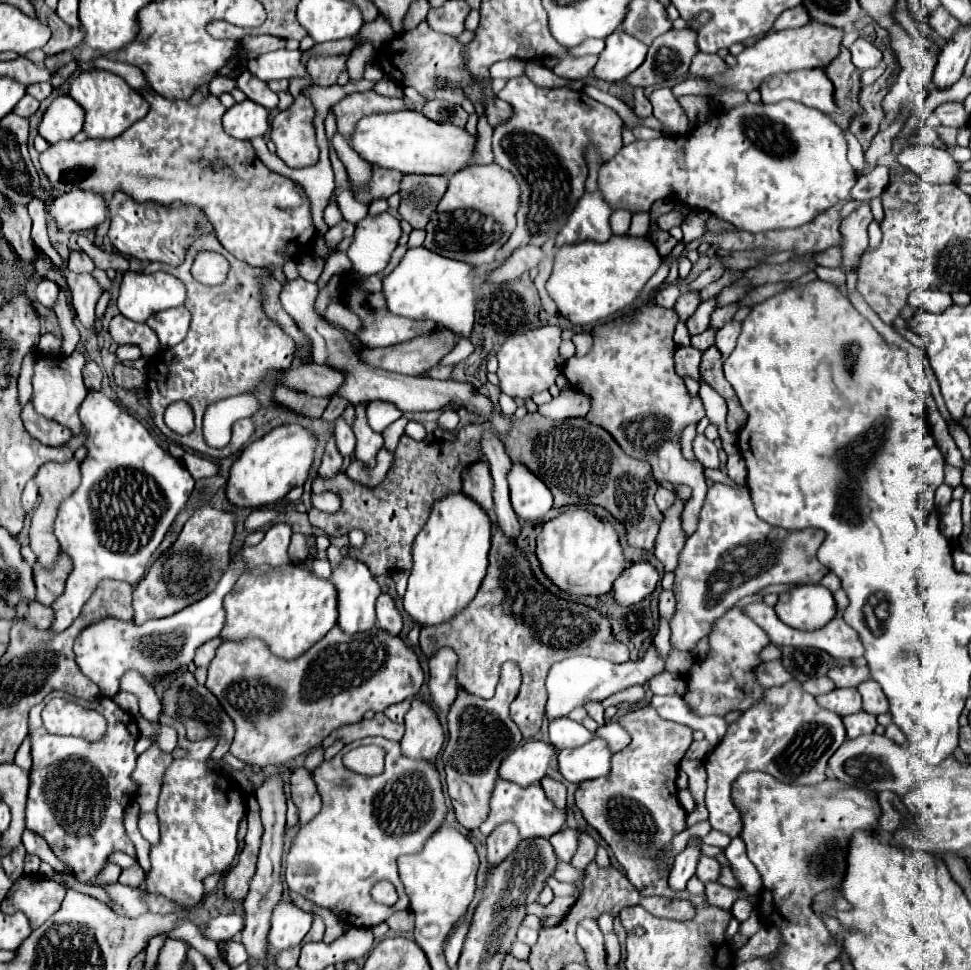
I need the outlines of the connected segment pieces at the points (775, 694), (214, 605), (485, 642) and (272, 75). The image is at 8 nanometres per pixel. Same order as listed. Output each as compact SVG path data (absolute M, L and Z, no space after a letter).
M792 680L780 688L766 690L760 702L756 702L728 726L726 736L706 760L706 808L710 812L710 826L730 838L740 836L742 820L740 812L732 804L730 788L742 772L762 770L786 784L818 784L826 780L824 772L828 758L840 748L844 740L846 730L842 718L818 706L816 698L804 692L798 680Z
M230 554L228 570L222 574L220 582L216 588L202 600L194 602L192 606L184 608L176 616L168 616L164 620L150 620L148 624L136 626L132 620L130 622L120 622L120 620L98 620L92 628L84 630L80 638L76 638L76 664L80 670L100 688L100 694L106 698L114 698L118 694L118 684L120 676L128 668L136 668L146 676L150 684L160 674L174 672L180 666L186 666L194 658L194 650L216 638L220 630L226 624L226 610L224 610L224 596L232 590L236 580L246 568L246 560L238 554Z
M482 460L480 464L472 464L472 468L464 470L462 490L488 514L492 522L488 572L482 580L480 592L476 594L476 600L472 600L472 604L460 616L456 616L456 620L452 620L452 624L420 630L420 648L426 658L432 658L444 646L452 648L458 654L458 682L466 692L478 698L492 696L504 662L516 662L522 670L522 686L514 702L516 714L512 714L512 720L528 740L538 732L538 726L544 718L548 700L544 682L552 664L578 654L626 662L628 646L612 636L610 620L600 610L554 596L544 588L542 582L538 582L524 552L516 548L516 544L498 526L496 514L492 510L492 476L488 462Z
M276 50L264 54L260 58L248 60L248 70L268 82L268 80L282 80L282 78L304 78L308 76L306 66L300 62L300 50Z

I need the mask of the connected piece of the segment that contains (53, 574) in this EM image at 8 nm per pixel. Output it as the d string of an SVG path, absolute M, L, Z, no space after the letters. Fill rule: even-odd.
M60 554L54 568L46 570L38 562L34 564L34 584L36 584L36 600L44 606L52 606L56 598L64 592L64 584L70 572L68 556Z

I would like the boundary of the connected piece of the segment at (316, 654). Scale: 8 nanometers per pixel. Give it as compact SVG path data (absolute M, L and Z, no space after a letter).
M334 626L320 642L294 660L272 656L268 644L258 638L240 642L224 640L208 666L206 688L220 700L226 714L236 724L236 736L230 752L252 767L264 767L288 764L296 756L308 754L320 746L330 732L340 726L360 722L368 710L384 712L388 706L416 696L422 680L424 674L420 670L418 656L400 636L388 636L380 628L360 636L348 636L340 630L340 626Z

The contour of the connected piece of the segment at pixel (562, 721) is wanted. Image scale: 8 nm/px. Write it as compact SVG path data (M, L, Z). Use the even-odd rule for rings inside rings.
M556 718L548 726L548 736L550 742L562 750L562 748L576 748L580 744L586 744L588 740L592 740L594 734L570 718Z

